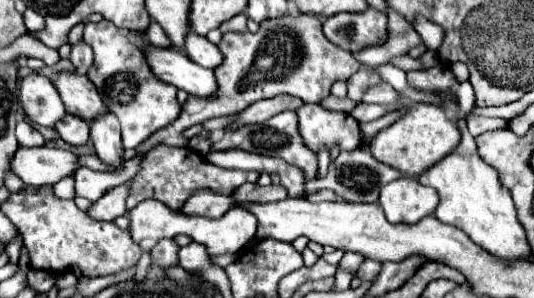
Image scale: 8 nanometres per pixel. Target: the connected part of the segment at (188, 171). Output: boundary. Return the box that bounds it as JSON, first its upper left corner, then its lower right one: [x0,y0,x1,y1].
[127,145,259,211]

